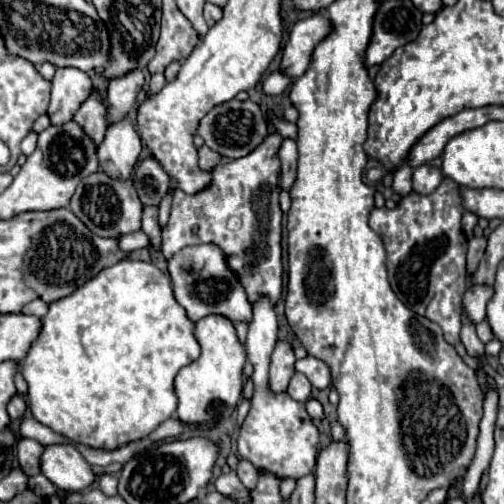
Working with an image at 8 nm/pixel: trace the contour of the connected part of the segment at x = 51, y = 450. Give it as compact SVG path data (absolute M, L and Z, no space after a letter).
M50 444L44 446L40 456L42 474L64 492L80 492L94 480L90 464L72 444Z

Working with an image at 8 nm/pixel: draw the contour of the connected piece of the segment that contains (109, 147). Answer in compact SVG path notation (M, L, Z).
M128 120L110 124L106 138L98 148L98 164L104 174L114 180L128 180L132 166L142 152L140 136Z

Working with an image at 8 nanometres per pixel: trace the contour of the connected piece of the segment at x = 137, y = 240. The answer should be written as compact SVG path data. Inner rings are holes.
M140 230L136 234L126 234L118 240L118 248L124 250L124 252L132 252L132 250L140 250L140 248L146 248L148 246L148 238L146 234Z

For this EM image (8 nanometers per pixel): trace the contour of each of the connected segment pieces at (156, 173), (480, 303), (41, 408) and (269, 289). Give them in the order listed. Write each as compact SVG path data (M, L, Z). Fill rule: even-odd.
M146 158L140 164L136 164L130 180L136 188L142 206L160 206L162 198L170 188L168 174L160 168L160 164L154 158Z
M488 286L468 288L462 296L462 310L466 320L470 320L472 324L480 324L486 318L486 304L490 296L492 296L492 288Z
M120 260L48 308L38 338L20 362L22 376L28 384L28 404L38 422L74 444L116 450L148 436L160 422L174 414L174 376L182 366L192 362L192 354L200 354L200 346L194 338L194 324L176 302L172 282L166 274L150 262Z
M278 132L268 134L252 154L216 166L212 182L194 196L174 188L170 220L162 228L164 258L172 258L174 252L186 246L208 242L220 246L228 268L240 280L250 304L262 296L276 304L282 296L282 210L278 204L280 144L282 136Z

